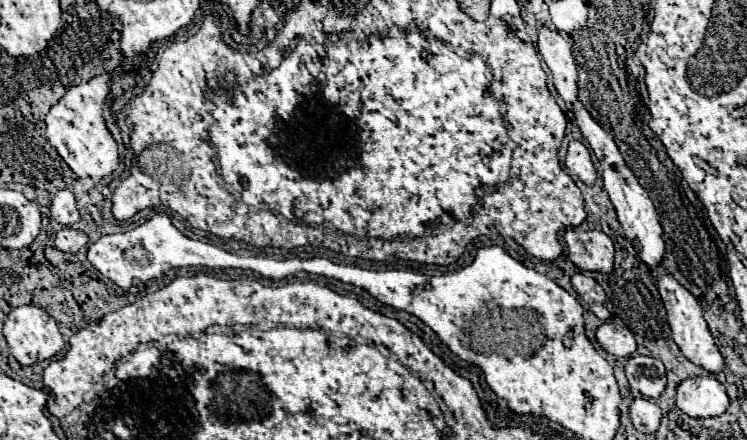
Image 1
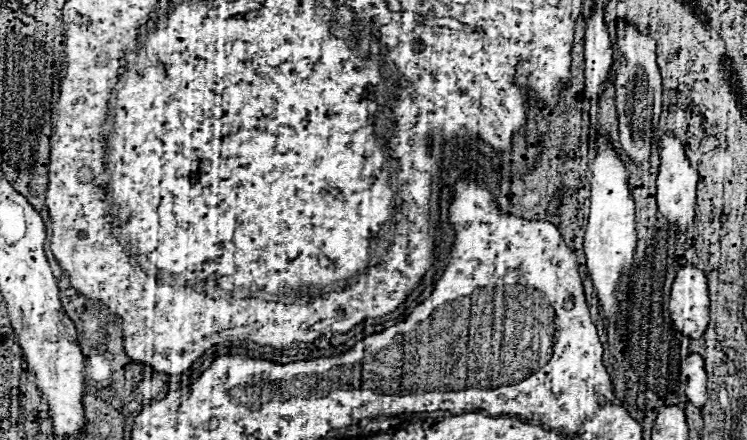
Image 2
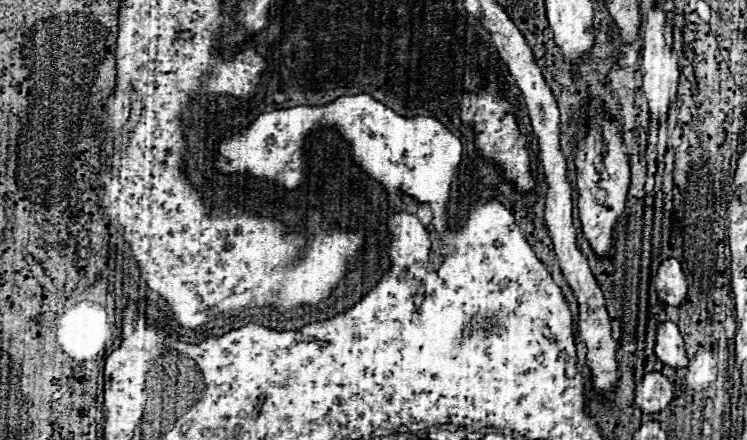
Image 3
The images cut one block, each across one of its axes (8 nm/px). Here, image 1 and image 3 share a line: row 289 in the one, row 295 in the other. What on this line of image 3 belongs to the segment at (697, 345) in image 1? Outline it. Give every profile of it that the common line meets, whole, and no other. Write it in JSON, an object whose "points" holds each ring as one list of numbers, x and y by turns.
{"points":[[674,258,664,260,654,276,654,288,660,300,672,306,680,306,686,300,686,278,682,274,680,262]]}

